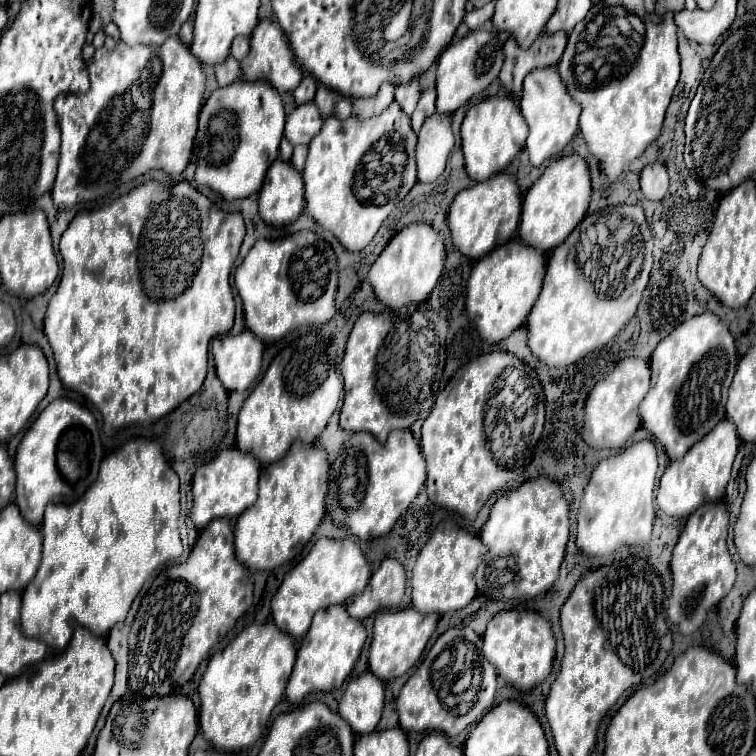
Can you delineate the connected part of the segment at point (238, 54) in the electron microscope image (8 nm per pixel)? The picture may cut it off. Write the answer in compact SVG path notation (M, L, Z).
M238 36L238 38L234 38L234 42L232 42L232 56L240 62L246 54L248 54L248 50L250 50L250 38L248 36Z

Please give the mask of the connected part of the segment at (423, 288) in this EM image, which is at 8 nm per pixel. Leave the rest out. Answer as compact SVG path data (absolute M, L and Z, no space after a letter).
M410 224L402 228L370 266L368 280L376 298L392 310L412 302L424 302L438 284L438 278L444 270L444 256L444 236L438 234L430 224Z

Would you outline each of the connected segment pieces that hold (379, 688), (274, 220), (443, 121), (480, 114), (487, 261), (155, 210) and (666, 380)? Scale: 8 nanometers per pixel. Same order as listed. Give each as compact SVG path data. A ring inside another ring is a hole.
M372 672L348 682L338 704L338 714L350 724L354 734L370 734L380 722L384 708L384 682Z
M276 160L264 178L260 196L260 218L270 226L292 224L304 208L302 174L284 160Z
M432 114L422 124L422 130L417 134L416 162L418 182L434 182L446 168L446 160L454 148L454 136L450 128L450 116L446 114Z
M486 98L466 112L462 122L462 152L466 158L466 172L472 180L484 182L492 174L502 172L514 156L524 148L526 142L526 122L520 114L516 100L512 98Z
M510 240L502 246L496 246L490 254L474 264L466 286L466 314L486 342L500 342L526 322L542 290L544 274L546 256L520 240Z
M146 182L142 186L136 186L128 194L120 196L112 204L92 210L92 212L78 212L66 232L60 240L60 252L64 258L64 270L62 280L52 296L46 320L44 320L44 334L48 336L48 342L52 346L58 376L62 384L74 392L84 394L86 398L94 400L94 406L102 412L104 424L108 428L108 434L118 432L120 428L132 426L132 424L154 424L162 416L170 414L174 408L178 408L184 400L188 400L192 394L196 394L202 388L202 382L206 378L208 368L208 344L214 336L230 332L234 326L234 296L230 288L230 272L238 258L242 240L244 240L244 218L240 212L222 212L216 208L204 194L200 194L196 188L192 188L188 182L178 182L174 186L160 184L160 182Z
M712 312L688 318L656 346L650 358L652 384L646 398L640 404L640 418L642 418L642 426L664 446L670 460L680 460L690 450L690 446L702 440L720 420L726 418L726 408L724 408L726 392L736 372L736 364L738 364L738 354L736 354L734 338L730 330L720 322L720 318L714 316Z

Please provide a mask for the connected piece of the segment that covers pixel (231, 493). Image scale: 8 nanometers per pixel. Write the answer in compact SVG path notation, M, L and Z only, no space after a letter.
M238 448L222 450L212 462L202 464L192 480L194 504L190 518L198 528L206 528L214 518L238 518L252 502L256 502L258 494L258 476L260 462L252 458L252 454L244 454Z

